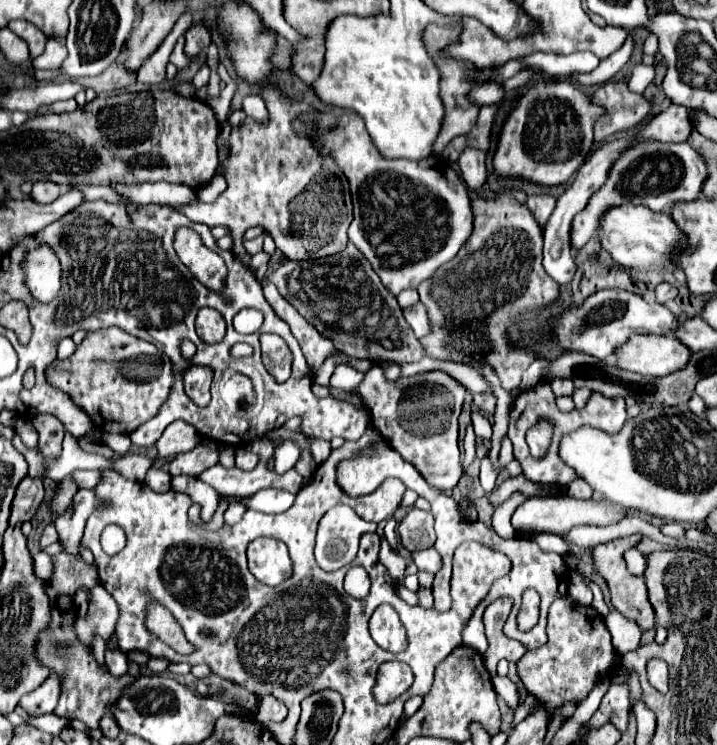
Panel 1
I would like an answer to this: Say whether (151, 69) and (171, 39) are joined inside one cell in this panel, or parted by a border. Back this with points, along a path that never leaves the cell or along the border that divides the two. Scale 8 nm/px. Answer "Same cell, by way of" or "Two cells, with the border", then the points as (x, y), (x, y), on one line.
Same cell, by way of (162, 55)

